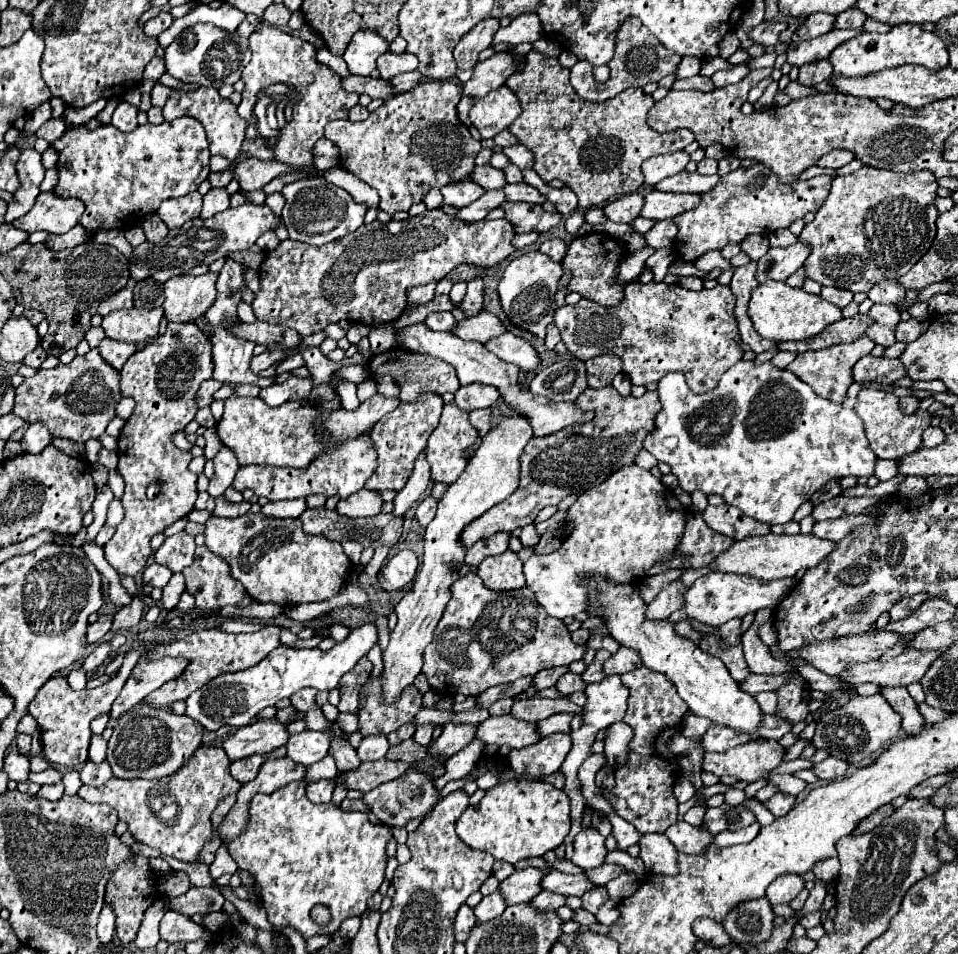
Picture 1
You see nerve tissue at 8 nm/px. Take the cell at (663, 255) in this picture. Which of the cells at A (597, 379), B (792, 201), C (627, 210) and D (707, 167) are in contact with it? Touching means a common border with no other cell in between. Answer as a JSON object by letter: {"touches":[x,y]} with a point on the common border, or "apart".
{"A":"apart","B":{"touches":[673,252]},"C":"apart","D":"apart"}

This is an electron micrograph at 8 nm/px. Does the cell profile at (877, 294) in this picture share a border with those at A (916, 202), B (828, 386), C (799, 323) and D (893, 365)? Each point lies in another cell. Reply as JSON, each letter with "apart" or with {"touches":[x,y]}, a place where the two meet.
{"A":{"touches":[881,282]},"B":"apart","C":"apart","D":"apart"}

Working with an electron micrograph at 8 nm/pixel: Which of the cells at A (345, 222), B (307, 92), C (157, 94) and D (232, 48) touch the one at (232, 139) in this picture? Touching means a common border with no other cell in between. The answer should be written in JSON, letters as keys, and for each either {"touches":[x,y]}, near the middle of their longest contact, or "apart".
{"A":"apart","B":{"touches":[246,127]},"C":{"touches":[167,98]},"D":{"touches":[210,86]}}

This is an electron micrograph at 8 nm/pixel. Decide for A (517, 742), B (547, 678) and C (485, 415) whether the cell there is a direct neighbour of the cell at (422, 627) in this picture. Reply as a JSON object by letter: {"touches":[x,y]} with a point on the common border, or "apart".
{"A":"apart","B":"apart","C":{"touches":[484,435]}}

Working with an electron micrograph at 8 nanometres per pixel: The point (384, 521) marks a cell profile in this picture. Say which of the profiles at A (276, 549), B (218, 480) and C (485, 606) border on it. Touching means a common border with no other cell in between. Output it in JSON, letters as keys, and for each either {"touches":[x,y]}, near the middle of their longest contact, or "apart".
{"A":{"touches":[316,535]},"B":"apart","C":"apart"}

